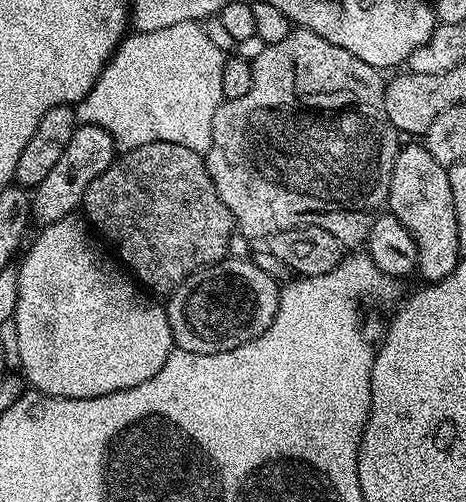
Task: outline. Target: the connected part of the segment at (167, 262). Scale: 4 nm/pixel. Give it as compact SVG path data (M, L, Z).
M155 141L121 152L94 183L86 187L82 213L89 226L116 248L115 256L127 266L131 276L145 290L153 289L148 290L153 294L171 294L191 273L225 260L234 232L230 211L226 203L218 199L218 191L208 174L207 160L198 151L182 147L182 143Z

